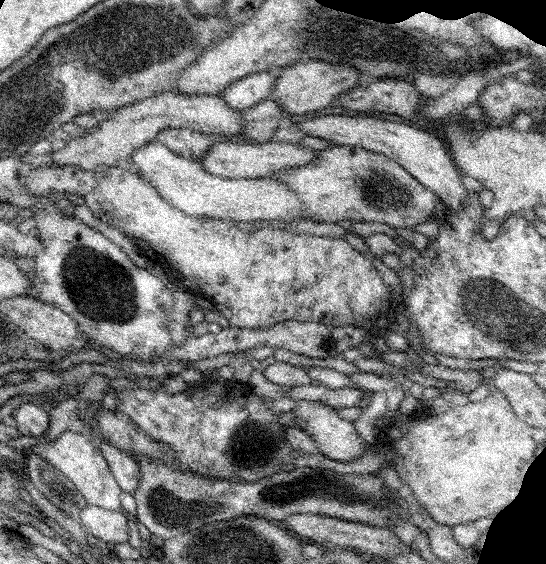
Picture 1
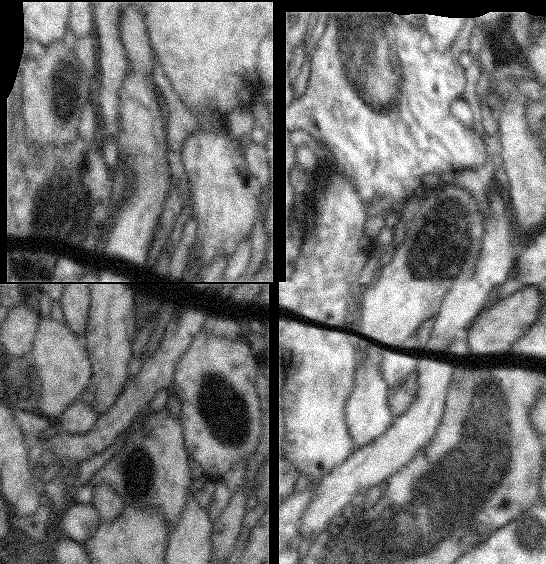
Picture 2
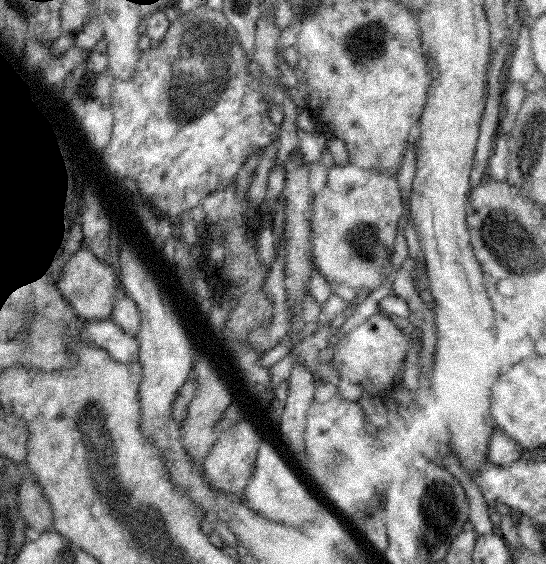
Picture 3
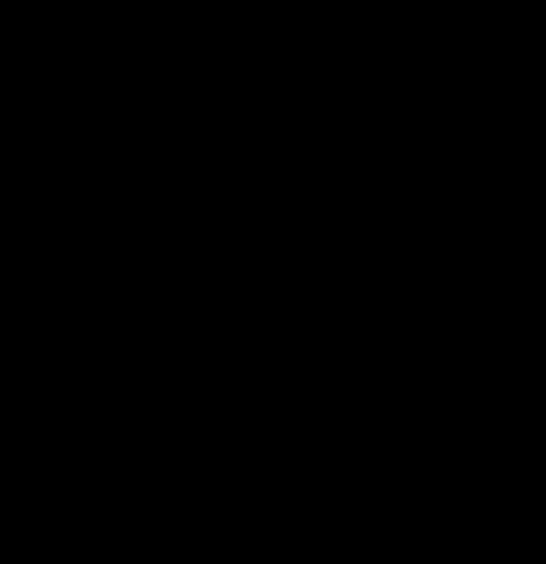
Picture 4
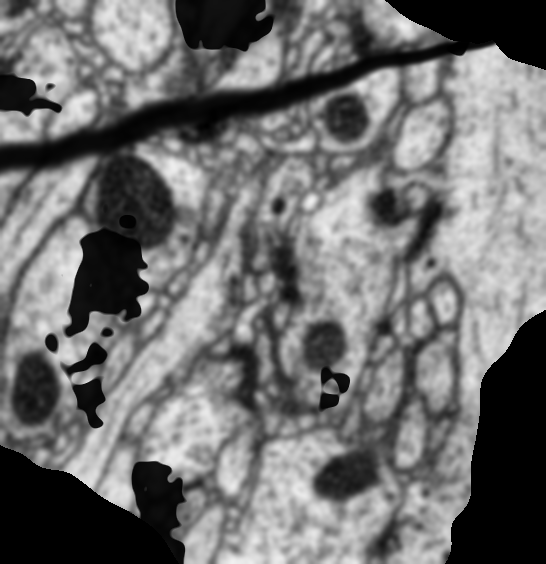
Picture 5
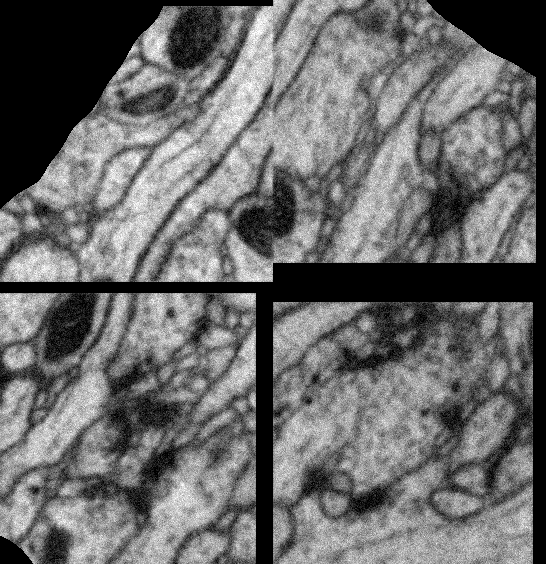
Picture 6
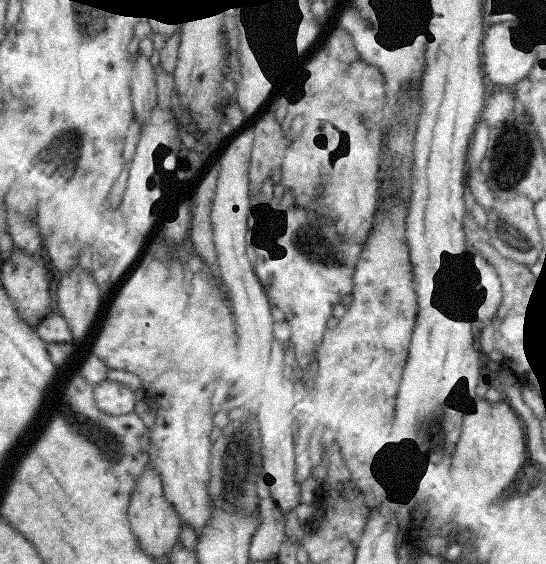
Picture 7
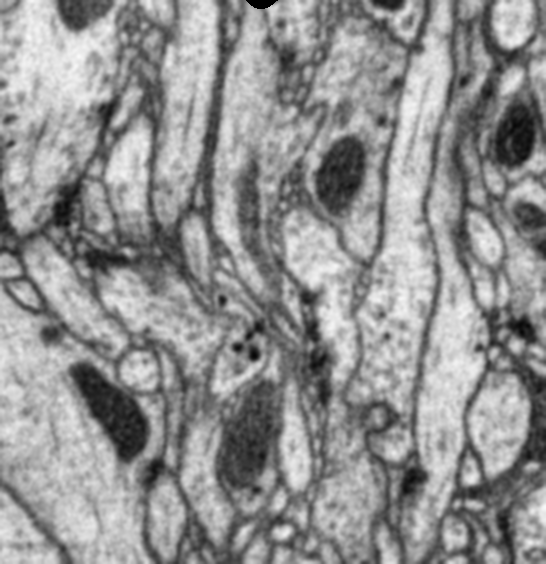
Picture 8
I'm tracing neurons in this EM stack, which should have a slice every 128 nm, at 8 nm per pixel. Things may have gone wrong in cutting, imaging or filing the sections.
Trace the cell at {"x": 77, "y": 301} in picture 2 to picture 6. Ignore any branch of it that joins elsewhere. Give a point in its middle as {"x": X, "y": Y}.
{"x": 119, "y": 168}

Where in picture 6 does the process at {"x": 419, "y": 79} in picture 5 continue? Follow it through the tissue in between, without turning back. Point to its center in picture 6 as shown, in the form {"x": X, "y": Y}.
{"x": 204, "y": 547}

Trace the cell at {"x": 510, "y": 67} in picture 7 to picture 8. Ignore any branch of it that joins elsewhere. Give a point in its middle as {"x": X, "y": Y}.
{"x": 513, "y": 20}

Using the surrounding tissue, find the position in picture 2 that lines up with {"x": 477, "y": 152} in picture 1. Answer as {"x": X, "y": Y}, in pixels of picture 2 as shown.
{"x": 526, "y": 168}

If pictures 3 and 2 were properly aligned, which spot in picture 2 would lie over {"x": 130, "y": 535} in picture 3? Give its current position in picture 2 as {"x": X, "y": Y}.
{"x": 459, "y": 504}

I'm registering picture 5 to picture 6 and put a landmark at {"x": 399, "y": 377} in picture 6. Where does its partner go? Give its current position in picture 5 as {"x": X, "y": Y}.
{"x": 318, "y": 303}

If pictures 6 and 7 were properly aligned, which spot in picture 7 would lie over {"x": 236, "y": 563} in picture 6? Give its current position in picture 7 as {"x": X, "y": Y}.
{"x": 148, "y": 531}

